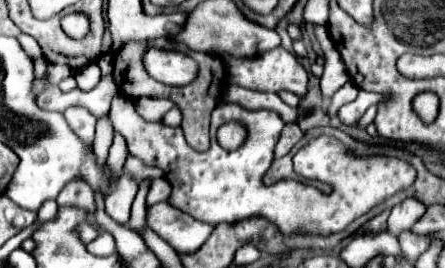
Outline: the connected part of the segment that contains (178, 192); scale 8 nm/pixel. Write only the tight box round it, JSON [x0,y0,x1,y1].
[110,94,416,236]

